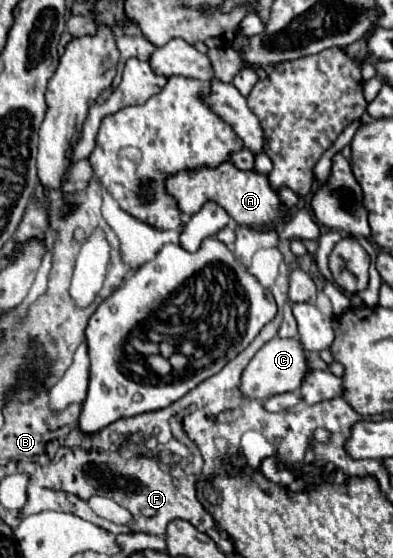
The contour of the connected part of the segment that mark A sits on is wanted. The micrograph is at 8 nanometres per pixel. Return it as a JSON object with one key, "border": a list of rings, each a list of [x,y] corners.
{"border":[[[221,163],[217,169],[205,167],[199,171],[181,171],[167,179],[167,189],[177,199],[185,221],[197,213],[205,201],[217,201],[235,219],[237,225],[247,225],[249,229],[277,229],[289,215],[289,209],[285,207],[279,193],[271,189],[271,183],[265,175],[255,171],[241,171],[233,163]]]}

